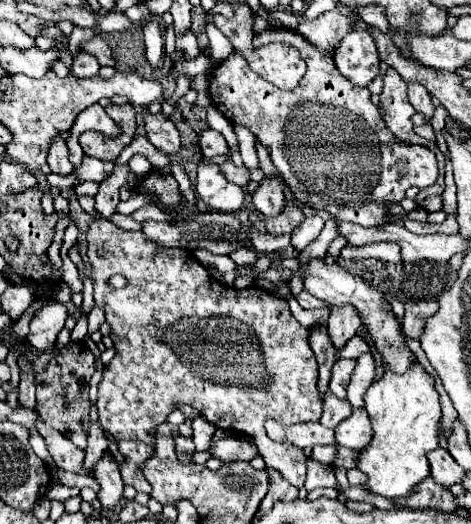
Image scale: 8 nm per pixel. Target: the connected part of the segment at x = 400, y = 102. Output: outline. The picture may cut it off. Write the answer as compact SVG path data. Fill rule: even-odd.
M388 69L386 77L384 77L384 89L380 93L380 113L382 113L382 119L384 119L386 127L400 141L406 141L406 143L424 143L424 145L436 153L440 175L438 175L434 185L422 189L420 195L416 197L416 203L422 203L426 197L442 195L442 191L444 191L444 155L440 153L435 144L432 144L434 142L427 142L422 137L418 137L416 133L412 133L410 117L414 115L414 107L408 101L406 87L408 87L406 81L402 81L402 77L398 77L398 73L394 69Z

